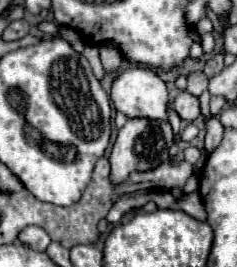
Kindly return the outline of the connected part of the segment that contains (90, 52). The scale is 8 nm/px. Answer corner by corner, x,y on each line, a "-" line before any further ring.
85,45
85,49
83,49
83,55
87,57
87,61
91,63
91,67
93,67
93,73
95,73
95,77
97,79
103,79
103,65
101,65
101,61
99,61
99,47
97,45

